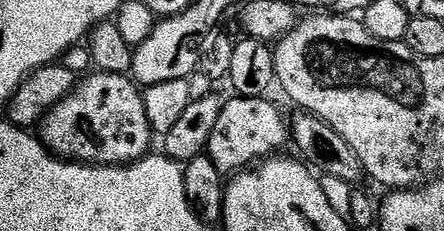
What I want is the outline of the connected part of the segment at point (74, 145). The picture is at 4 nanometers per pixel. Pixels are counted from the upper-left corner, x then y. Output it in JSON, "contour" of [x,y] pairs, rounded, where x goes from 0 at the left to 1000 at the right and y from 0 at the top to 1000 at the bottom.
{"contour":[[[223,307],[191,329],[158,416],[101,498],[86,589],[115,662],[185,714],[295,714],[336,675],[347,606],[318,372],[277,316]]]}

